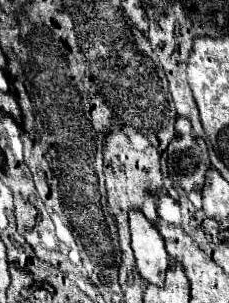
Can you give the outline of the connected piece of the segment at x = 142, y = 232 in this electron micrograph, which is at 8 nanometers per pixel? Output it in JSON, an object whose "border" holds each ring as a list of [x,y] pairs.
{"border":[[[141,210],[129,212],[131,226],[131,246],[135,252],[139,274],[151,282],[161,286],[165,282],[165,270],[169,266],[169,254],[165,250],[163,236],[157,226],[145,218]]]}

